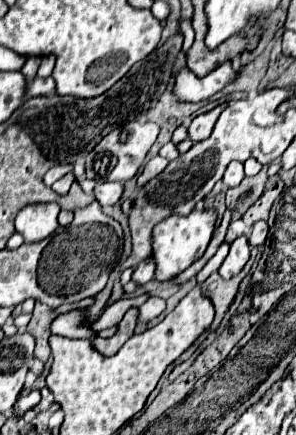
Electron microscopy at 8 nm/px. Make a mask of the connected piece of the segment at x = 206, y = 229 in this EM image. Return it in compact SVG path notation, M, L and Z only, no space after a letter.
M192 211L186 217L180 215L170 215L164 221L160 221L154 227L154 259L156 259L156 275L154 279L158 281L168 281L182 273L186 267L190 267L196 259L200 259L212 239L212 231L216 227L216 211Z

